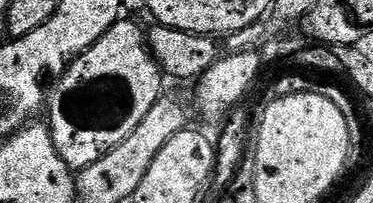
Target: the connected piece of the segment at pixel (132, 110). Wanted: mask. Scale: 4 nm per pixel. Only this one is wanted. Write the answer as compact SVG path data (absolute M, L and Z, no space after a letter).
M122 17L109 31L102 33L102 37L98 37L98 41L90 45L90 49L83 51L73 63L68 64L64 74L51 84L47 92L46 122L52 131L54 149L58 149L62 161L66 161L73 172L78 173L82 168L94 165L94 161L110 153L114 145L126 141L126 137L130 137L130 133L138 129L142 117L146 117L146 113L150 113L150 109L154 109L154 105L160 100L162 72L148 50L145 28L140 28L128 19L131 18Z

